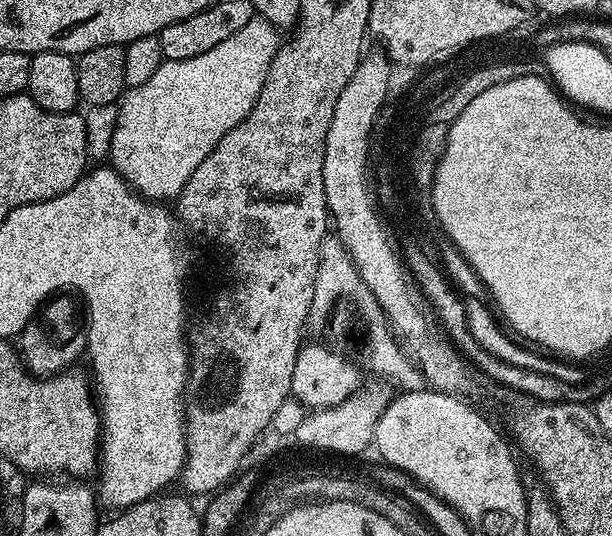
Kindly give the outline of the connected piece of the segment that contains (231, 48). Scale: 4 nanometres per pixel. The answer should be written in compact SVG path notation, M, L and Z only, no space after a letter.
M256 18L241 26L233 38L225 38L221 46L213 46L213 50L205 50L205 54L197 54L197 58L164 60L161 70L156 70L145 86L127 88L117 104L119 113L117 130L113 132L110 167L148 201L171 202L178 198L193 170L197 170L217 142L221 142L221 138L225 138L225 134L229 134L229 130L237 127L249 110L253 110L275 60L275 51L279 49L279 36L268 20Z

